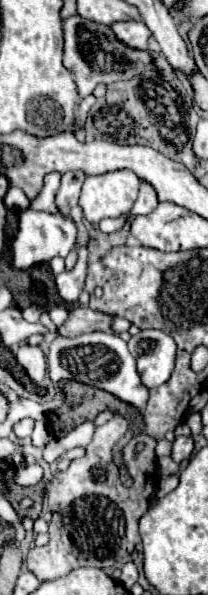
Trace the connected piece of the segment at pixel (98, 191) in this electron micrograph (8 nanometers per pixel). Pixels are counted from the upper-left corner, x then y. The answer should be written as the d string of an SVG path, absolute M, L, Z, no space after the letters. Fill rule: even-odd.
M127 170L87 176L79 200L85 220L97 224L103 218L127 214L139 194L139 184L139 178Z

